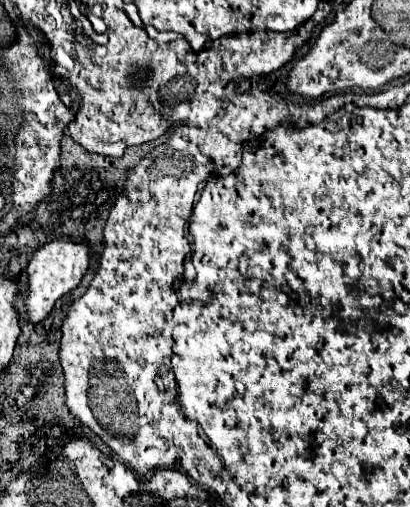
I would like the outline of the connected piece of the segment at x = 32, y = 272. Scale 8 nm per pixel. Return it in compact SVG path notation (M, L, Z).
M64 235L46 243L32 255L26 269L30 277L30 293L26 299L26 309L28 309L28 319L32 323L42 321L62 295L76 289L76 285L80 283L82 275L88 269L88 259L90 259L90 245L86 241L74 241L72 237Z

